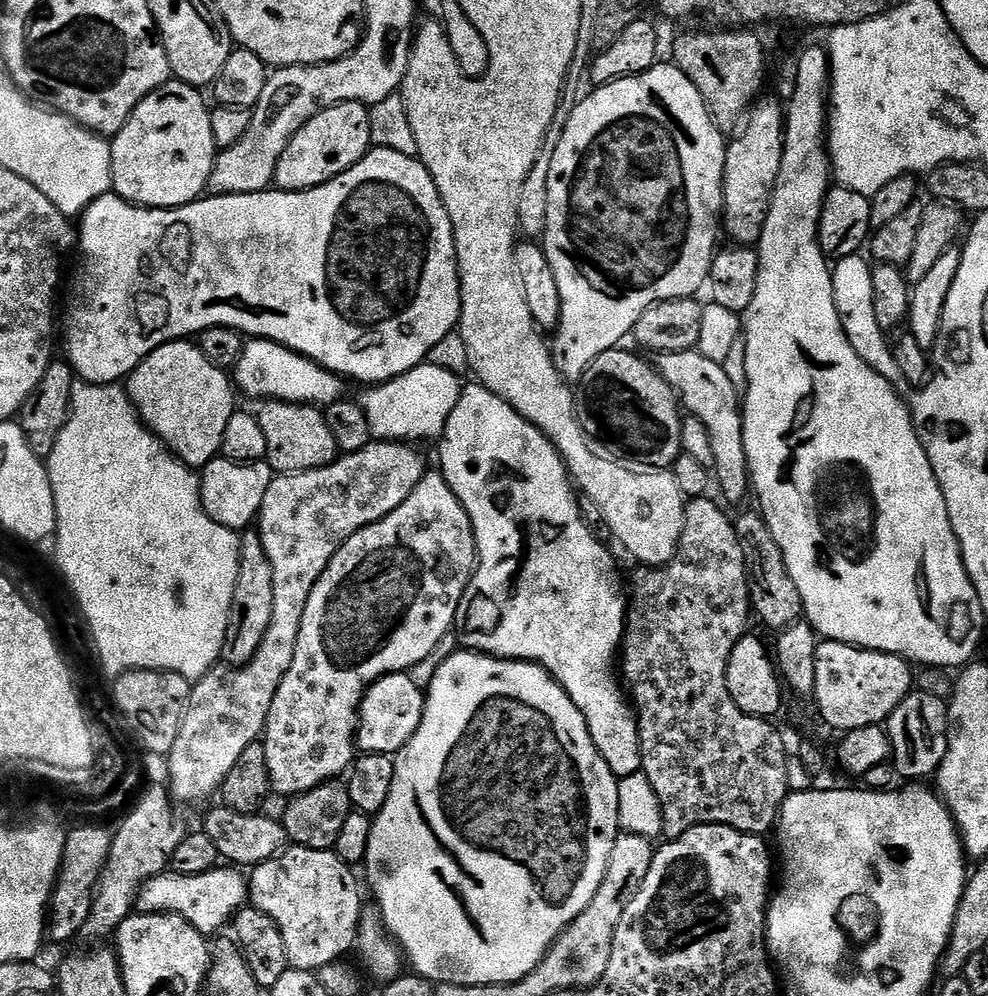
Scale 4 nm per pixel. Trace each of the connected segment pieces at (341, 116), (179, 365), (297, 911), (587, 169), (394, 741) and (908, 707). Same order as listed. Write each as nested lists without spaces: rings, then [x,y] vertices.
[[[342,102],[323,108],[321,112],[314,114],[314,118],[310,118],[310,122],[306,122],[306,126],[302,126],[302,130],[298,130],[298,134],[294,134],[294,138],[290,138],[286,150],[282,150],[282,158],[278,158],[276,167],[275,187],[282,192],[305,192],[322,186],[354,167],[372,147],[369,105],[362,102]]]
[[[183,339],[158,346],[127,377],[126,391],[144,426],[186,467],[203,470],[220,455],[226,422],[238,410],[238,392],[233,377],[207,360],[195,343]]]
[[[295,846],[285,847],[284,851],[276,856],[273,860],[266,861],[265,864],[255,865],[250,872],[250,904],[251,907],[262,910],[262,914],[266,914],[278,926],[278,930],[282,934],[282,942],[286,942],[286,958],[289,965],[298,970],[306,970],[307,972],[318,973],[321,968],[327,964],[336,961],[343,961],[347,952],[351,953],[356,946],[356,938],[360,934],[360,922],[362,913],[360,913],[360,884],[356,881],[353,865],[342,862],[342,858],[336,855],[335,851],[329,850],[310,850],[309,848],[297,848]]]
[[[658,62],[641,76],[622,78],[618,82],[602,84],[591,89],[593,92],[583,97],[574,106],[570,114],[570,122],[566,122],[566,130],[562,134],[562,142],[558,142],[558,150],[554,150],[554,158],[550,158],[550,178],[548,179],[548,213],[546,214],[546,230],[542,237],[542,247],[550,262],[550,270],[554,270],[554,279],[558,281],[558,294],[562,294],[562,314],[560,325],[554,330],[556,337],[551,337],[552,361],[557,370],[569,382],[579,381],[588,367],[606,350],[617,347],[623,336],[633,335],[638,318],[650,306],[661,304],[667,300],[686,300],[697,295],[700,287],[705,287],[712,270],[712,258],[718,251],[716,244],[716,228],[721,227],[724,210],[724,153],[726,136],[718,125],[712,121],[702,94],[671,62]]]
[[[395,672],[369,684],[360,703],[360,718],[356,721],[356,743],[364,754],[377,752],[392,756],[400,752],[418,730],[424,713],[425,689],[416,685],[415,675]]]
[[[913,690],[886,721],[888,740],[892,744],[891,763],[908,782],[924,782],[935,777],[948,749],[948,704],[932,692]]]

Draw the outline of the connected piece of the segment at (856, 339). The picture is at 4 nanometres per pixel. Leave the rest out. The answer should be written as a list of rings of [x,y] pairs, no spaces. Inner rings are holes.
[[[860,254],[847,256],[846,258],[835,261],[834,267],[831,269],[830,279],[832,281],[832,289],[834,290],[836,319],[842,322],[844,337],[850,342],[852,352],[858,354],[858,358],[862,362],[866,362],[868,368],[874,369],[877,376],[883,378],[887,383],[896,386],[899,385],[898,382],[901,383],[902,380],[900,367],[896,364],[893,345],[890,343],[889,337],[878,326],[878,318],[874,314],[874,290],[872,289],[873,265],[869,263],[867,259],[864,261],[862,257],[863,255]]]

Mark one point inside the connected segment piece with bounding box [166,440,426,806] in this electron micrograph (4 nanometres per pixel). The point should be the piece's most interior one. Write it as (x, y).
(306, 517)

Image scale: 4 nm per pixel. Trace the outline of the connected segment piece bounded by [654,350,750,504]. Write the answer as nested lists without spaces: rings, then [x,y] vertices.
[[[699,350],[691,352],[665,352],[654,360],[656,371],[672,385],[689,416],[696,416],[710,434],[710,447],[714,450],[714,480],[720,483],[720,492],[736,504],[750,496],[750,473],[748,455],[744,445],[744,414],[742,411],[742,392],[735,388],[734,382],[726,374],[723,364],[710,362]]]

